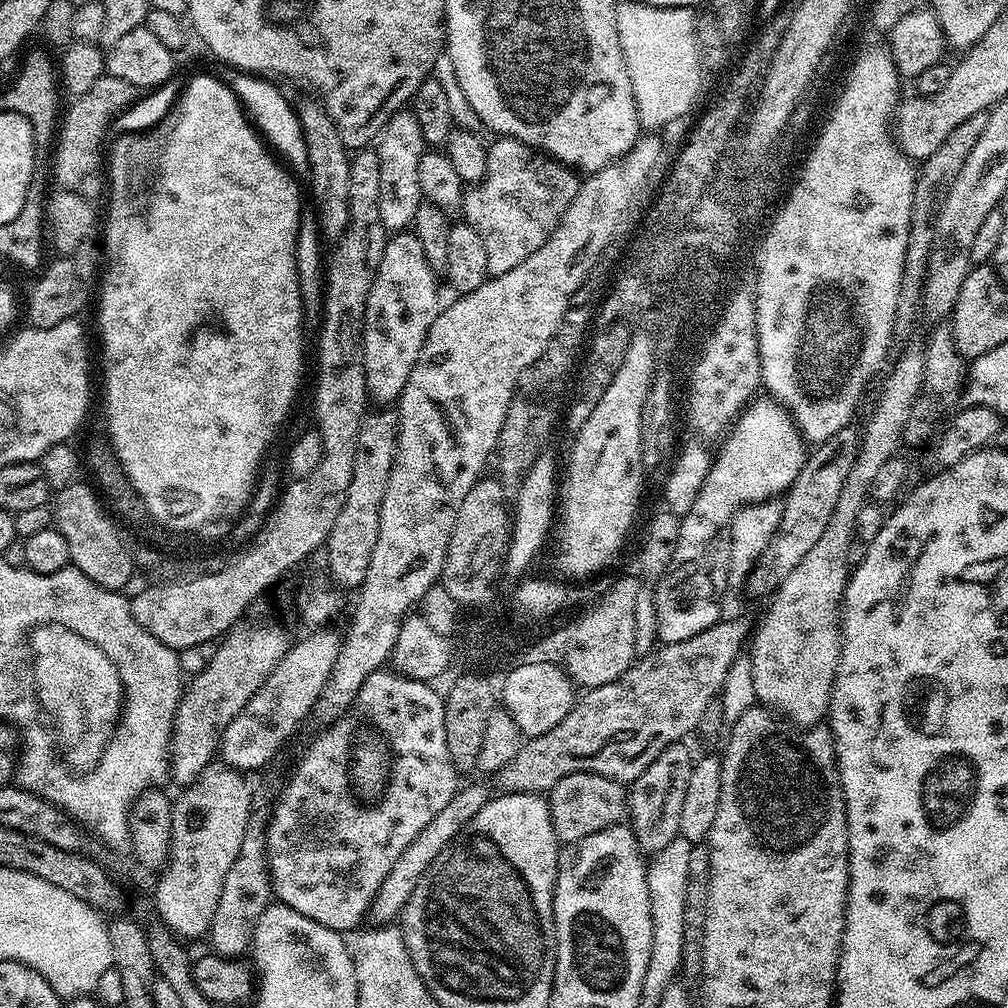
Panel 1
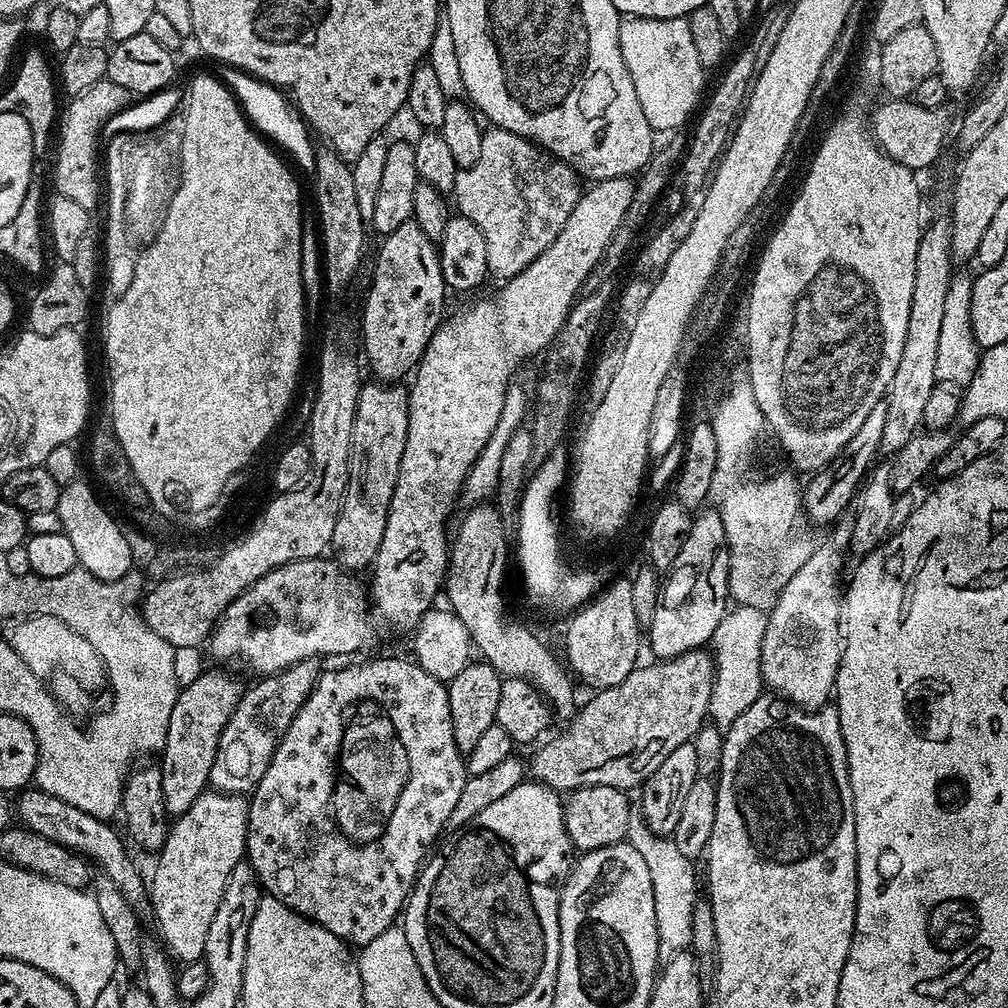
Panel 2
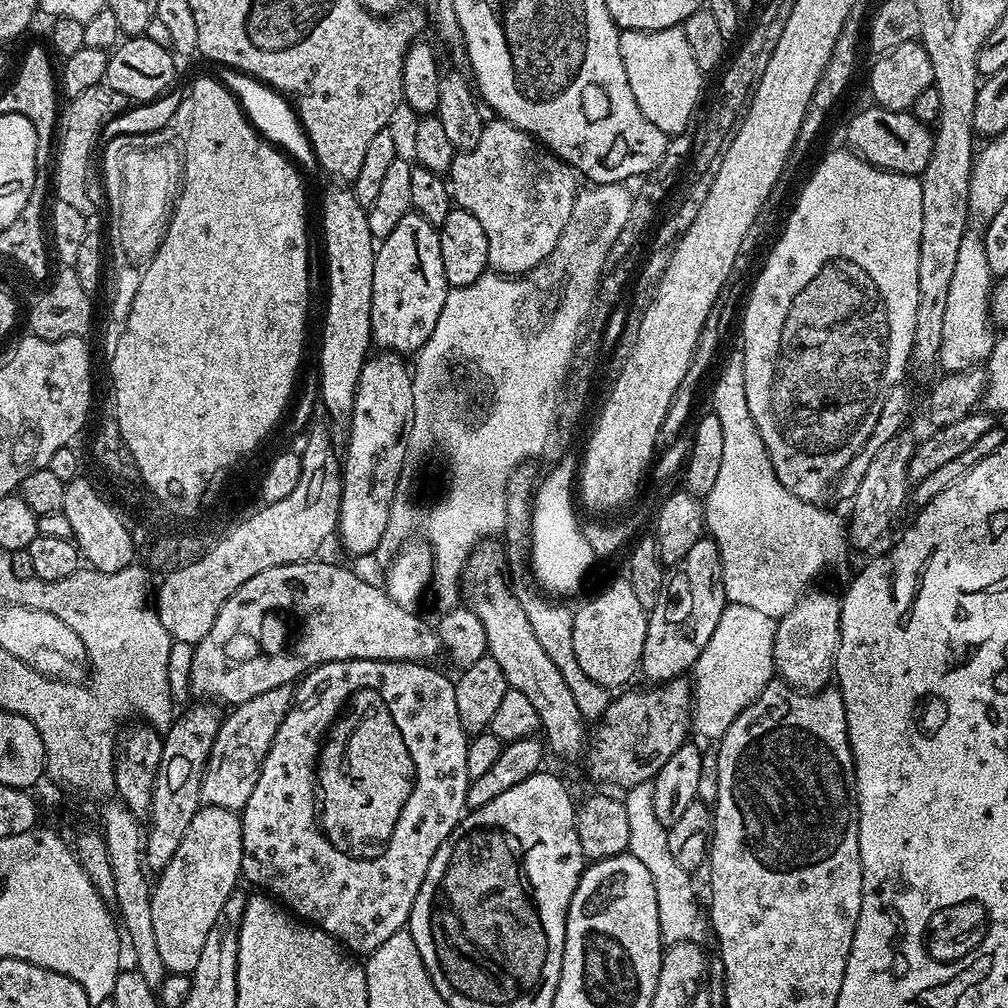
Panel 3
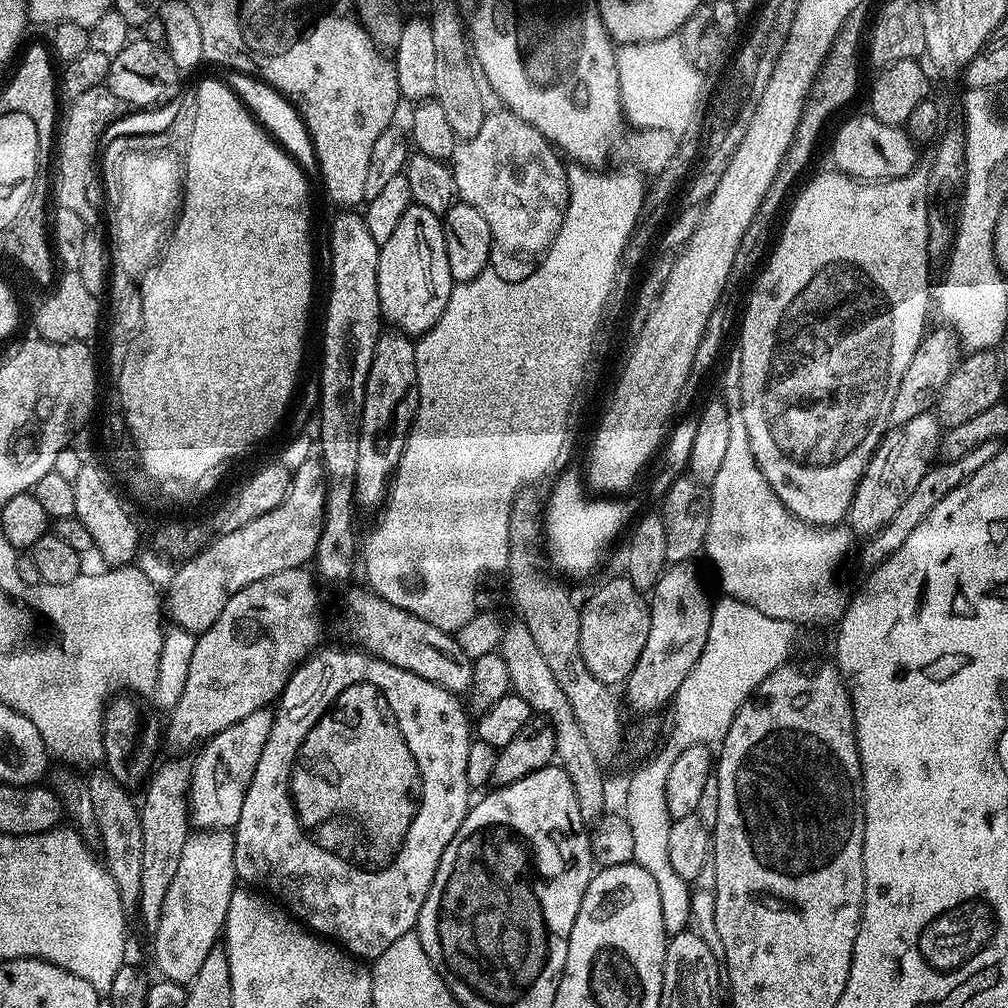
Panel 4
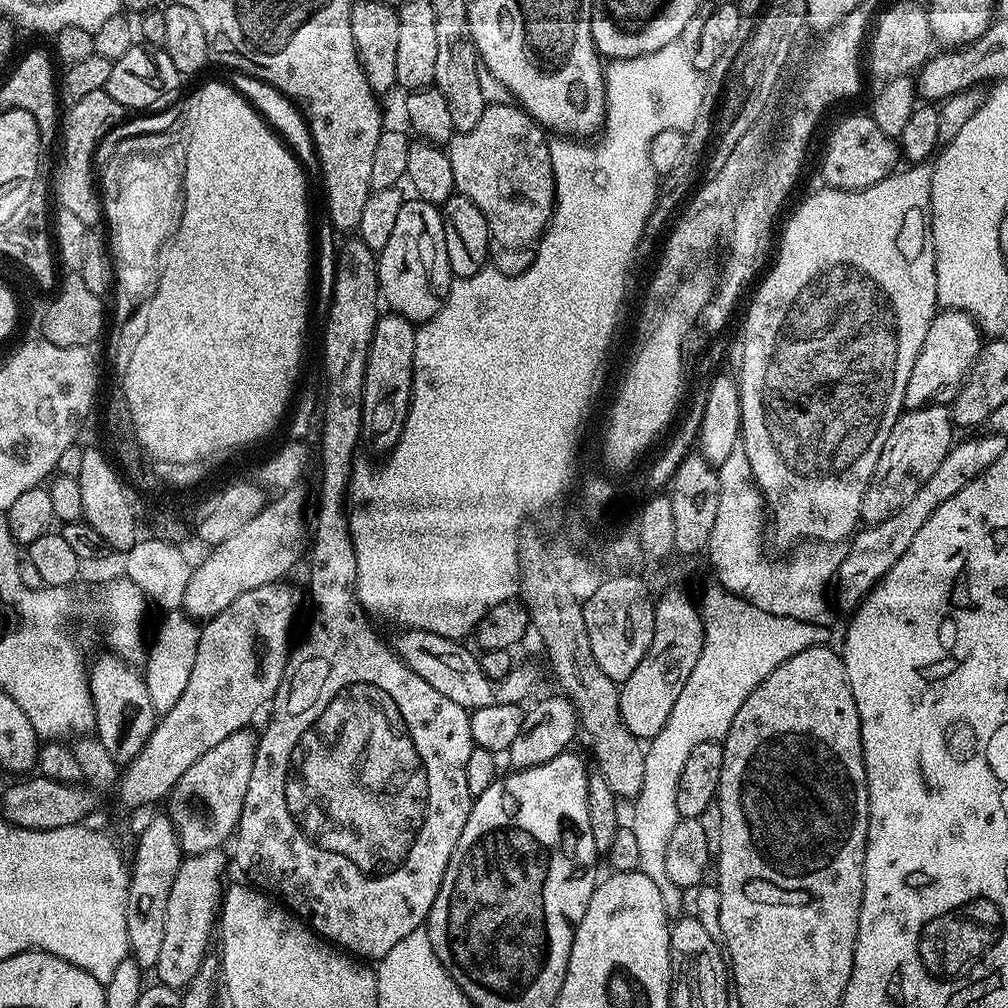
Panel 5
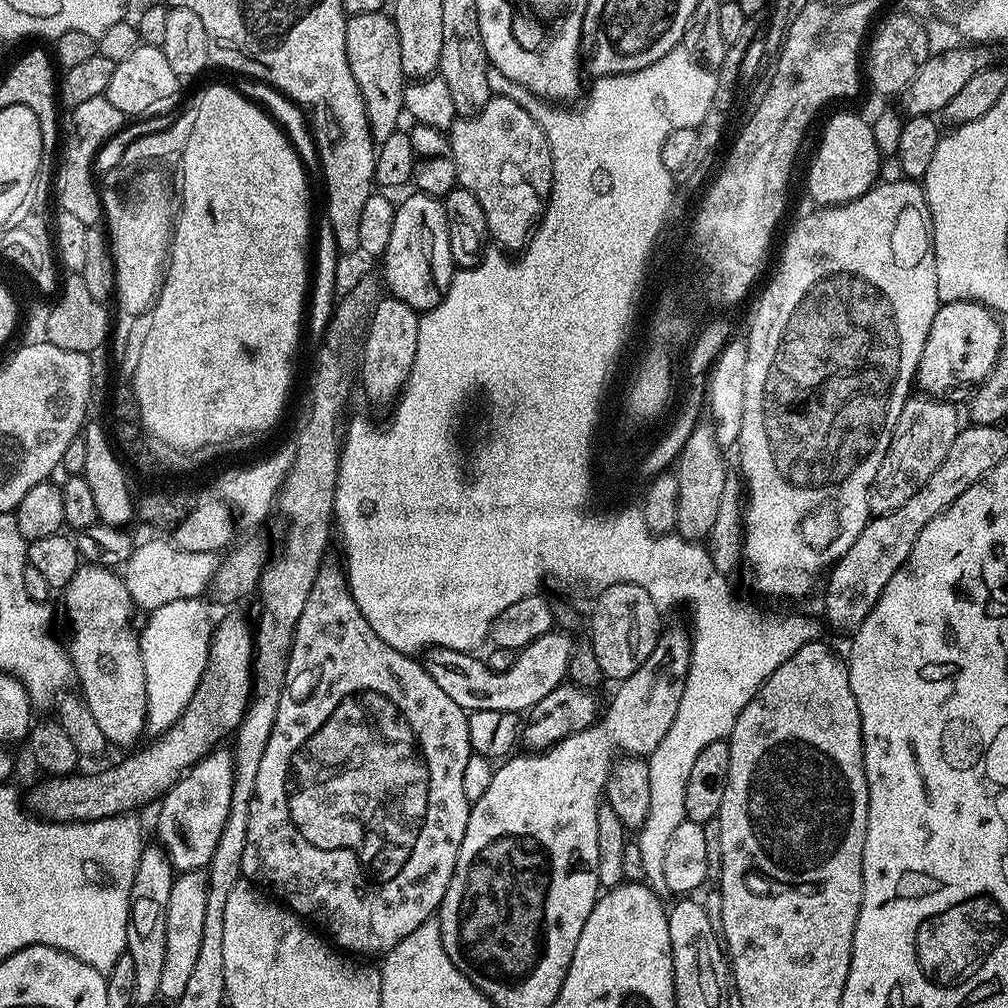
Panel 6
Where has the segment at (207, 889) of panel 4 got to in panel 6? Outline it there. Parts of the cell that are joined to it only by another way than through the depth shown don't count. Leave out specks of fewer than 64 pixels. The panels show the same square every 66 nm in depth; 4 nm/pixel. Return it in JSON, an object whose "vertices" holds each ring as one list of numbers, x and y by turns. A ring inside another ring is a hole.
{"vertices":[[203,871,181,872,172,881,170,906,166,910,166,963,158,981,160,996,175,1002,182,998,198,959,202,943,202,925,206,918,208,877]]}

